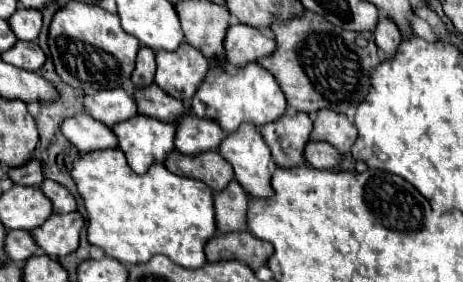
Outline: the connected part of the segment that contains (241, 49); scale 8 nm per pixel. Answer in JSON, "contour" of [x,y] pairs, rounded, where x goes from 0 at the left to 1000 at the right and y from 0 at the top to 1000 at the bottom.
{"contour":[[[499,82],[482,145],[490,216],[508,238],[525,238],[559,202],[585,195],[594,174],[585,124],[551,96],[533,96],[529,82]]]}

